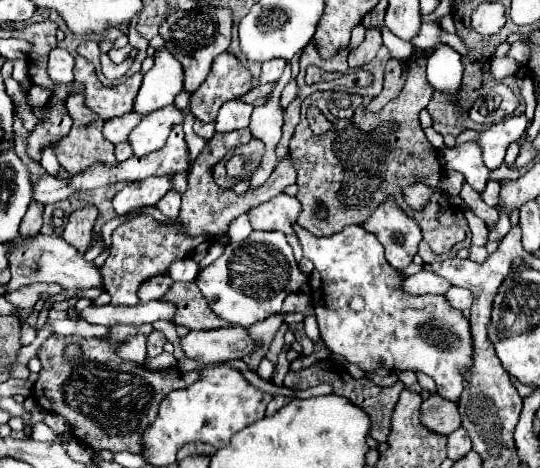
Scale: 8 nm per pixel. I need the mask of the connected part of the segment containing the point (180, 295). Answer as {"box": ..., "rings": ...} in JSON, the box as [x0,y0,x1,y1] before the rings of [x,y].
{"box":[160,282,228,330],"rings":[[[172,282],[168,292],[160,300],[172,300],[176,304],[176,326],[186,326],[188,330],[212,330],[228,326],[210,308],[194,282]]]}

